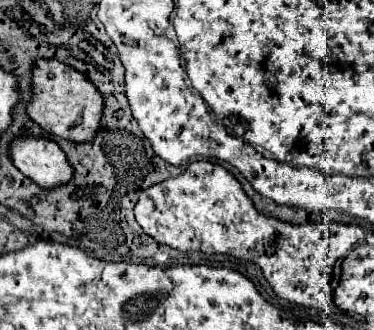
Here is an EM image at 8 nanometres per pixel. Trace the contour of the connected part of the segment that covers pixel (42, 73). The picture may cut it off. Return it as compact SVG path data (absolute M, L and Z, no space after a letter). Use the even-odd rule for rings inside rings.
M37 59L33 65L33 79L31 79L33 97L27 103L27 115L47 133L69 139L69 141L89 141L95 137L95 131L101 123L103 113L103 97L79 71L67 67L65 63L57 63L55 59Z

